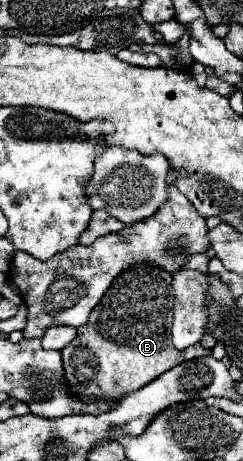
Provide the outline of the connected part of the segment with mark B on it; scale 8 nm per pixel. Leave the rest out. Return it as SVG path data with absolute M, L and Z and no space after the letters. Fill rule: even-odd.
M137 263L111 283L91 311L89 321L77 327L77 339L61 351L71 393L87 399L117 399L145 387L183 361L211 355L211 349L199 343L183 351L173 347L171 323L175 295L171 281L173 275L169 271L151 263Z

